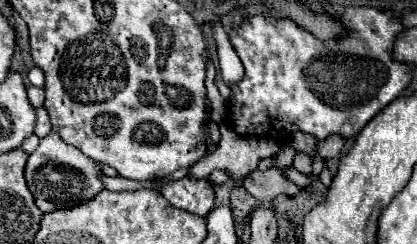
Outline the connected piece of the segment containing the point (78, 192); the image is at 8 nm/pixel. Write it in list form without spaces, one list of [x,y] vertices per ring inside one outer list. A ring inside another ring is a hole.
[[[54,131],[48,133],[44,139],[40,139],[38,149],[28,157],[24,175],[28,189],[34,195],[34,201],[38,209],[42,209],[42,213],[80,205],[104,189],[100,181],[102,171],[98,169],[98,163],[94,159],[88,159],[76,147],[66,145]]]

